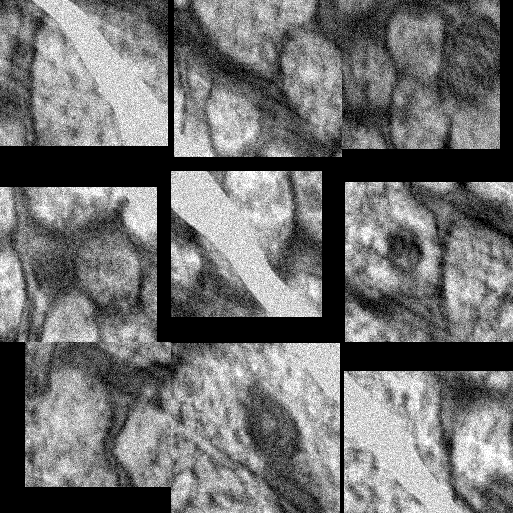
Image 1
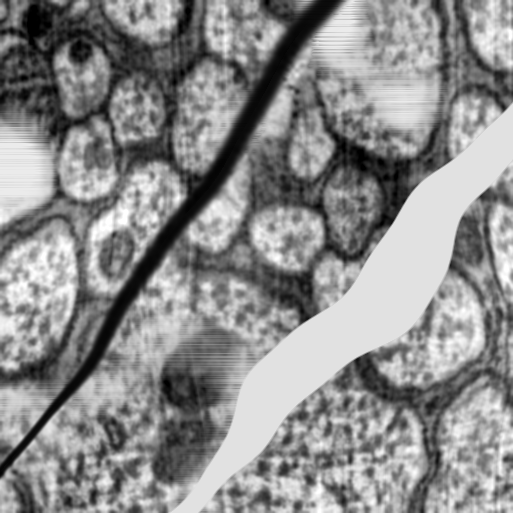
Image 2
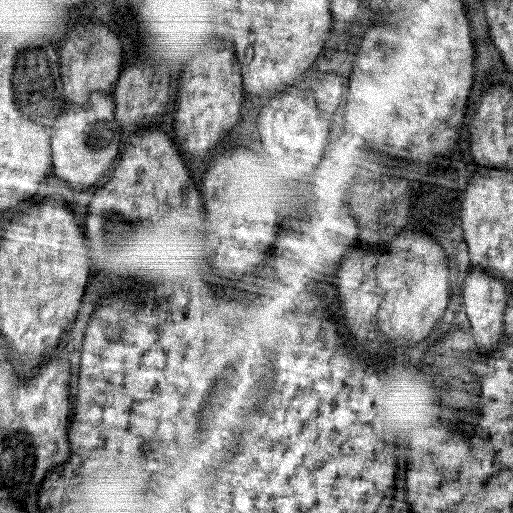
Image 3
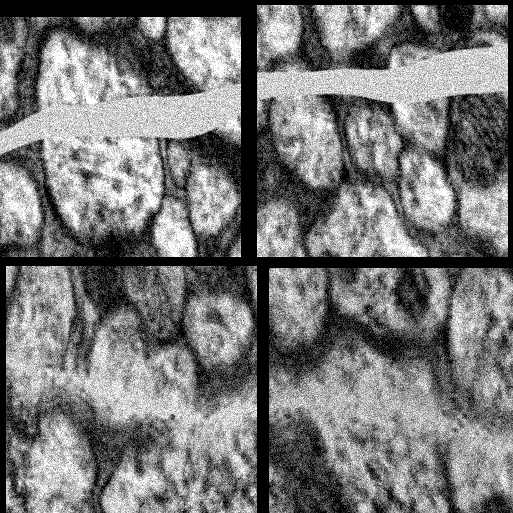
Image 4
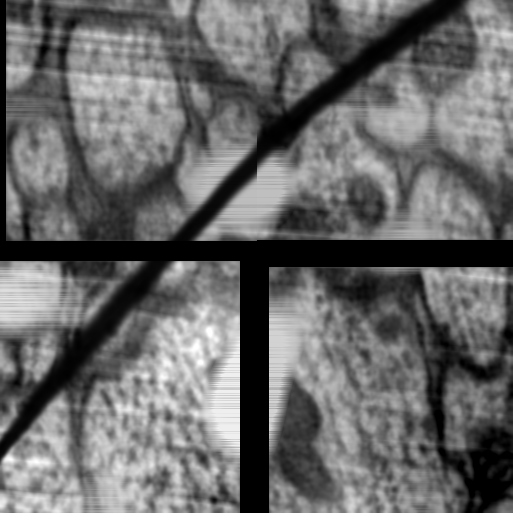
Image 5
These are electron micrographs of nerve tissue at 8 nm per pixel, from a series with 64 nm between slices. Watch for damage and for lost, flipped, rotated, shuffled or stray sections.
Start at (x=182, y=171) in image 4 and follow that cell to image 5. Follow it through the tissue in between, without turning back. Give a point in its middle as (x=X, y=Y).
(x=202, y=103)

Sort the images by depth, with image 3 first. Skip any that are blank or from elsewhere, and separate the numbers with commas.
3, 5, 2, 1, 4

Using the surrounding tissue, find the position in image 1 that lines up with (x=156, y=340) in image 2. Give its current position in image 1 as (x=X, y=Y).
(x=301, y=396)

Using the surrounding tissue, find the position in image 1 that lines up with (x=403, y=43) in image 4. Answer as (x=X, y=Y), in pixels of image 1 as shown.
(x=403, y=14)

